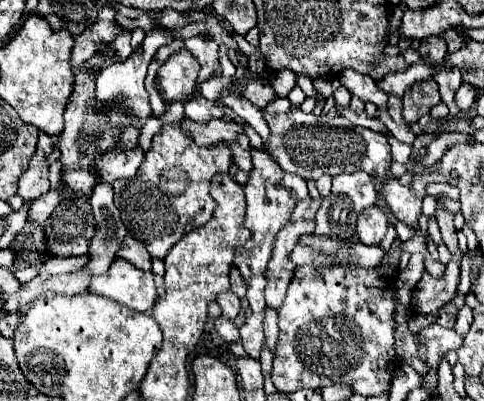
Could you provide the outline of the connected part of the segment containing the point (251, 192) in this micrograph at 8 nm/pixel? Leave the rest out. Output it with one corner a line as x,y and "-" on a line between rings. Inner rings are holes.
251,147
251,161
253,161
253,171
249,173
249,181
243,187
245,191
245,201
247,201
247,213
245,213
245,227
251,231
251,239
245,241
243,245
235,247
235,259
233,265
241,271
243,279
247,281
247,299
249,299
249,317
245,321
245,325
239,329
241,331
241,343
247,351
247,355
251,355
253,359
259,359
259,351
261,345
265,341
263,335
263,309
265,309
265,297
263,297
263,289
267,285
265,279
265,269
267,269
267,261
271,257
271,249
275,243
275,235
279,233
279,229
285,227
285,223
289,221
289,215
293,211
293,207
309,197
307,191
307,183
303,177
299,175
289,175
285,173
275,157
265,151
265,149
257,149

